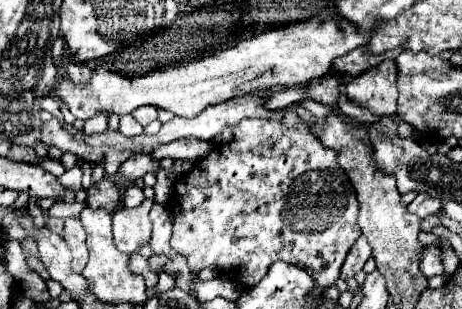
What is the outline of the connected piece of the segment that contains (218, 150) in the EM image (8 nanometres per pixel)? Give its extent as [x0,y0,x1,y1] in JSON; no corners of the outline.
[170,119,360,291]

